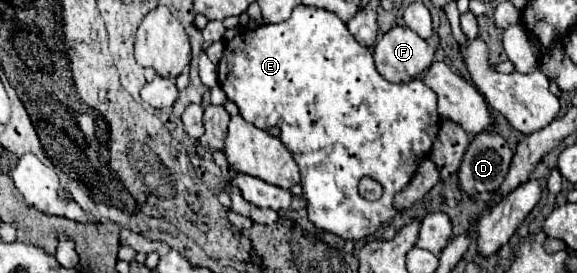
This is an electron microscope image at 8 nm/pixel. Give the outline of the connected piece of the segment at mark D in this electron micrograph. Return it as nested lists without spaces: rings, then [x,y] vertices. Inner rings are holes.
[[[497,133],[475,135],[457,171],[459,189],[469,197],[477,193],[497,191],[497,187],[501,187],[509,171],[511,159],[513,151],[501,135]]]

